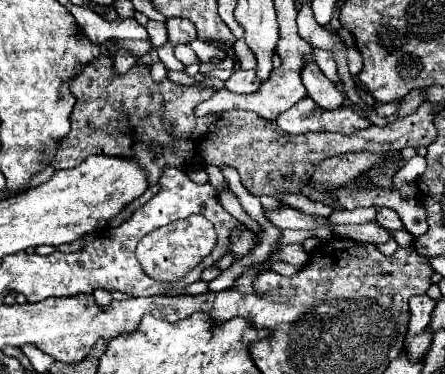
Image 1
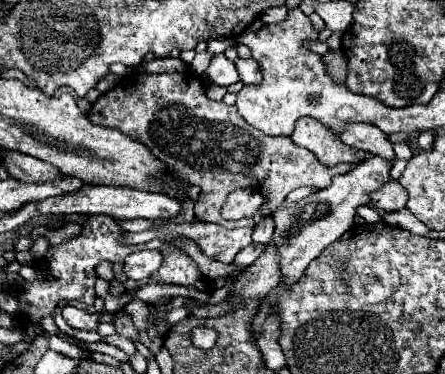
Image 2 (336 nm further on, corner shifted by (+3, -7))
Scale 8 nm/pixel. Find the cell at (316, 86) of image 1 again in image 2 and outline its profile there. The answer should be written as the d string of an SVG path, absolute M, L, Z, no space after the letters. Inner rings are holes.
M366 123L346 125L346 129L340 133L340 141L374 155L382 155L384 159L390 159L390 161L396 159L388 137L382 131L378 131L378 127L372 127Z

